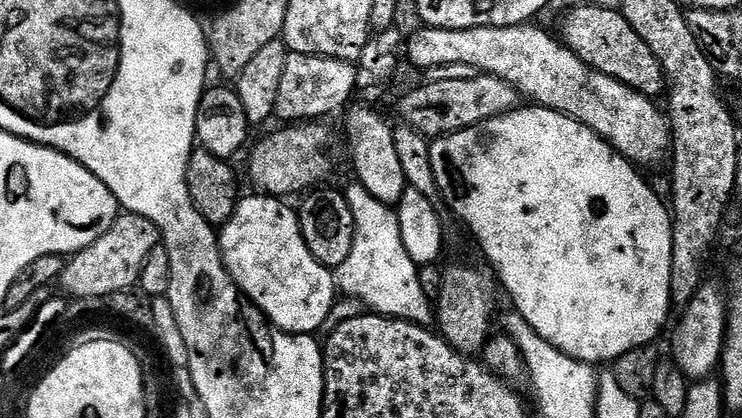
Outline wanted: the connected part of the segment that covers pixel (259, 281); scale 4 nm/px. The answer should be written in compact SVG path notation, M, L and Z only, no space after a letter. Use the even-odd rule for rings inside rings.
M245 195L237 203L232 217L219 229L220 256L224 260L224 269L240 287L241 293L268 317L269 324L284 331L281 333L297 336L319 333L338 297L333 269L322 266L318 258L310 254L310 246L306 246L302 238L300 217L293 205L291 208L288 202L275 196L255 195Z

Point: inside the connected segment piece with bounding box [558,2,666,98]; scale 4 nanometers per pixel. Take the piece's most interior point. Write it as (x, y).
(601, 37)

